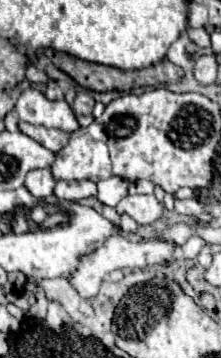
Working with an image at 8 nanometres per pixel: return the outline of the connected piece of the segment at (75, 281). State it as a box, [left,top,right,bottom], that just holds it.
[68,236,174,298]

